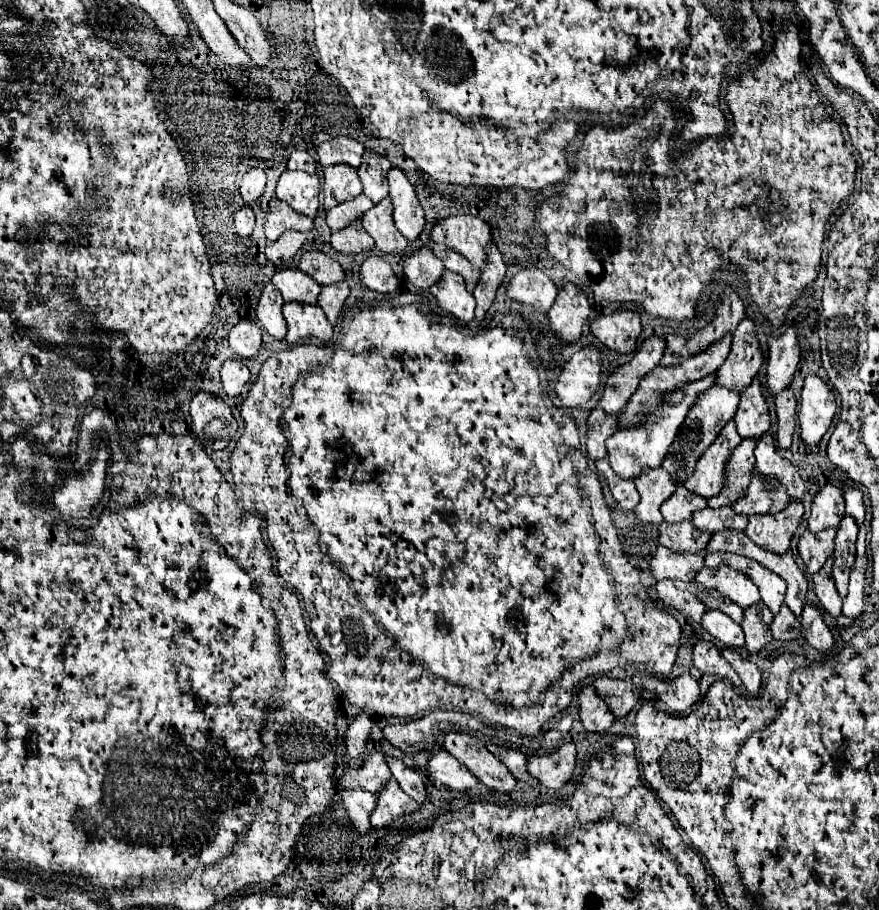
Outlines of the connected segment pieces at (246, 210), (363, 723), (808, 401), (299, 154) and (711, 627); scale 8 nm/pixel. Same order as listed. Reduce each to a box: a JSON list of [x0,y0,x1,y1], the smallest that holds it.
[[235,205,255,235],[345,713,373,759],[799,373,837,445],[287,149,315,173],[701,611,745,647]]

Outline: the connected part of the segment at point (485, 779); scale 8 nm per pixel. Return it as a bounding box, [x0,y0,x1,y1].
[443,732,517,793]

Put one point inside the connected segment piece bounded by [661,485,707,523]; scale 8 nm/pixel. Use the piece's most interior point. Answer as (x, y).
(680, 506)

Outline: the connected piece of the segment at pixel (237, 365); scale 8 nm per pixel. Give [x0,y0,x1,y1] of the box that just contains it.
[221,361,249,397]

